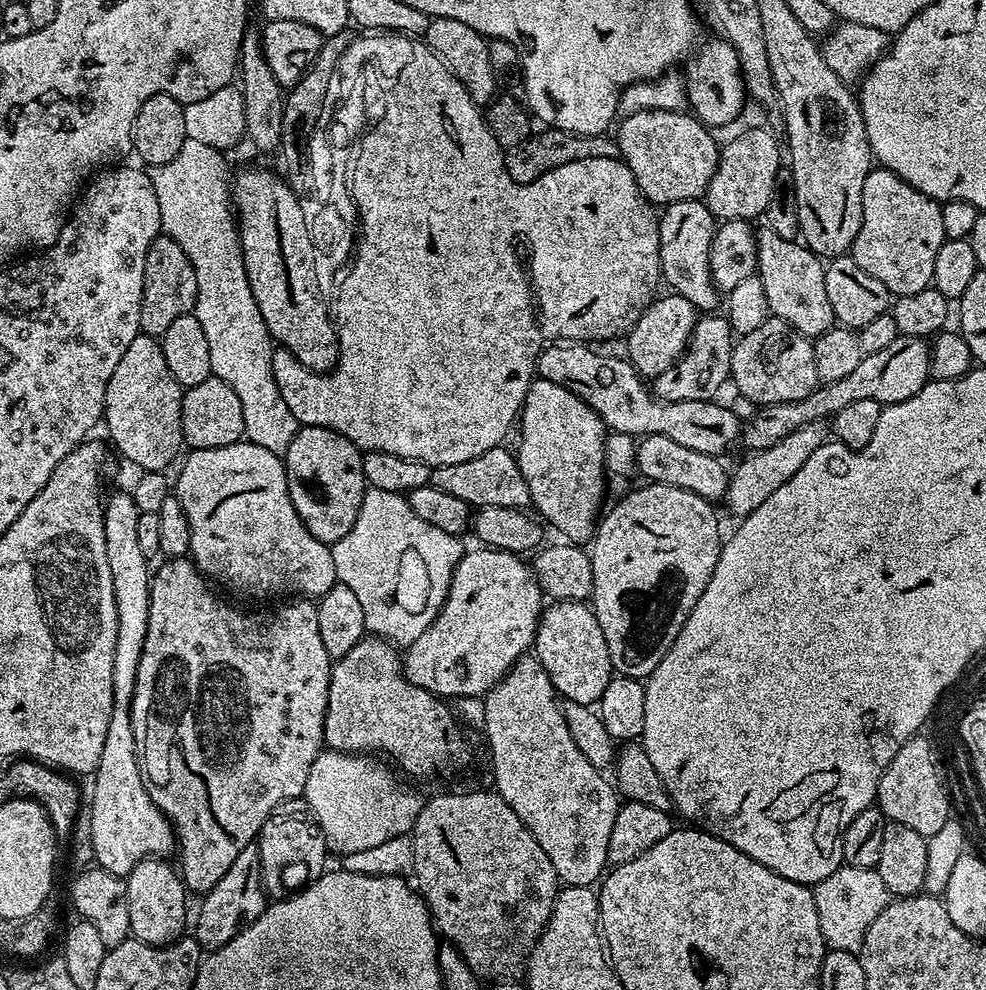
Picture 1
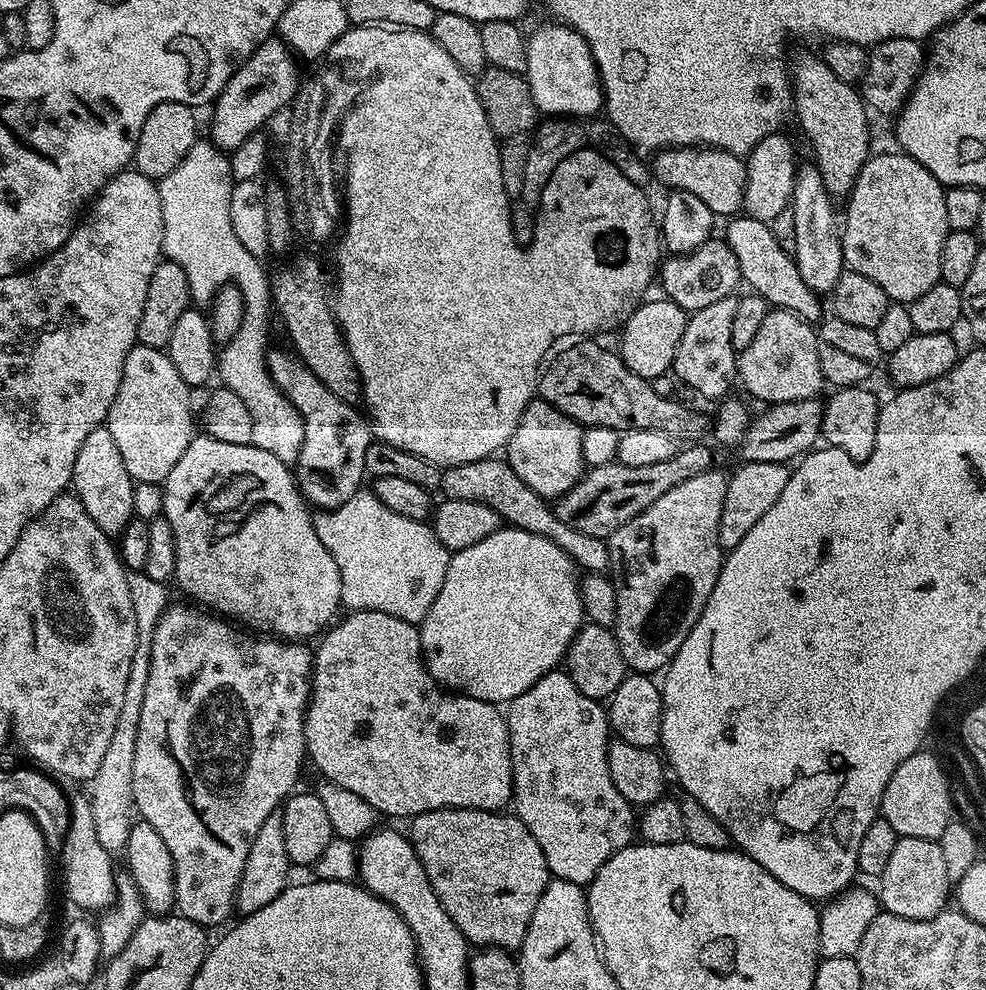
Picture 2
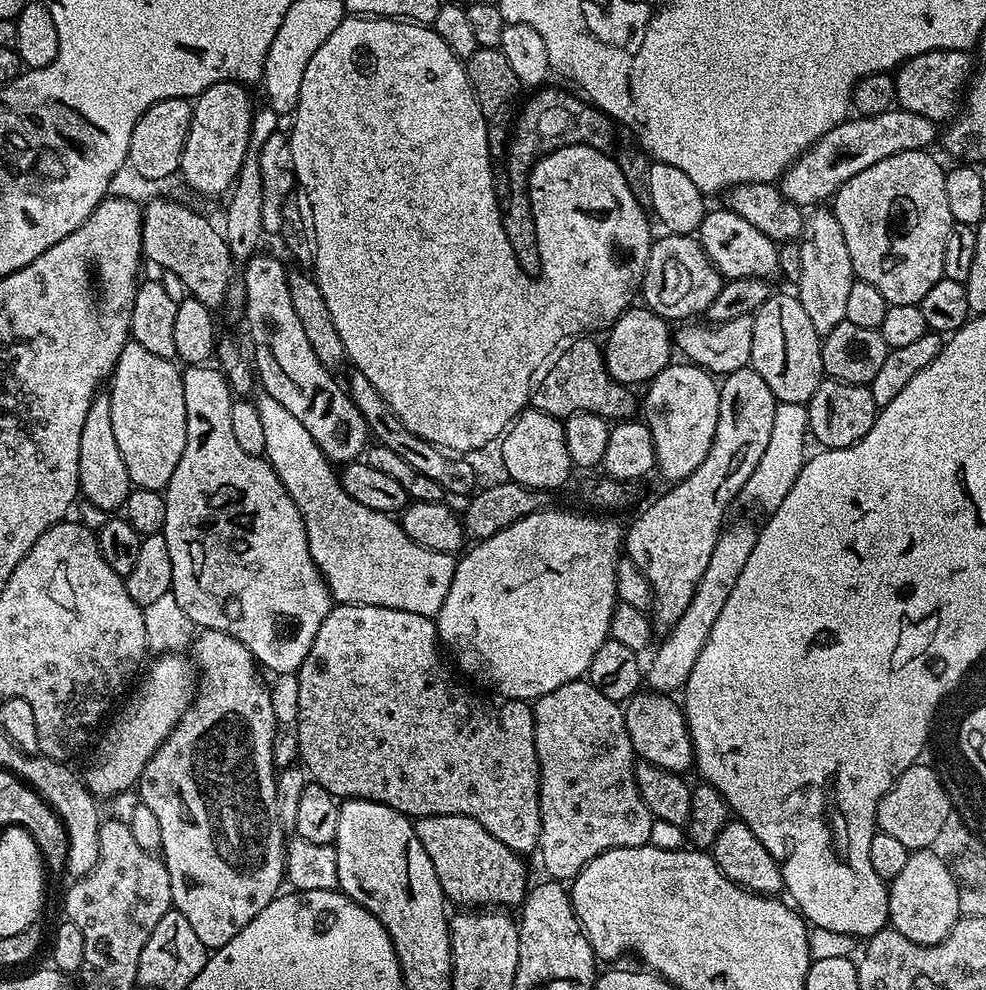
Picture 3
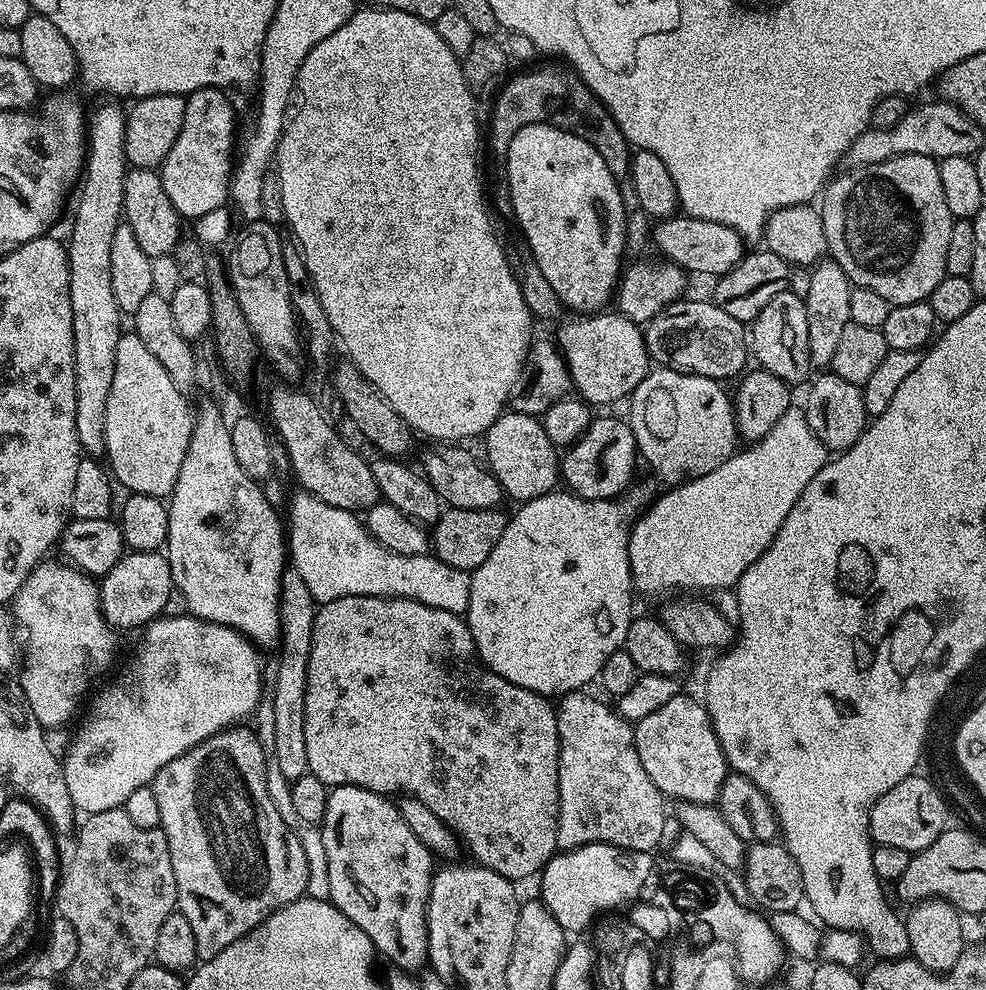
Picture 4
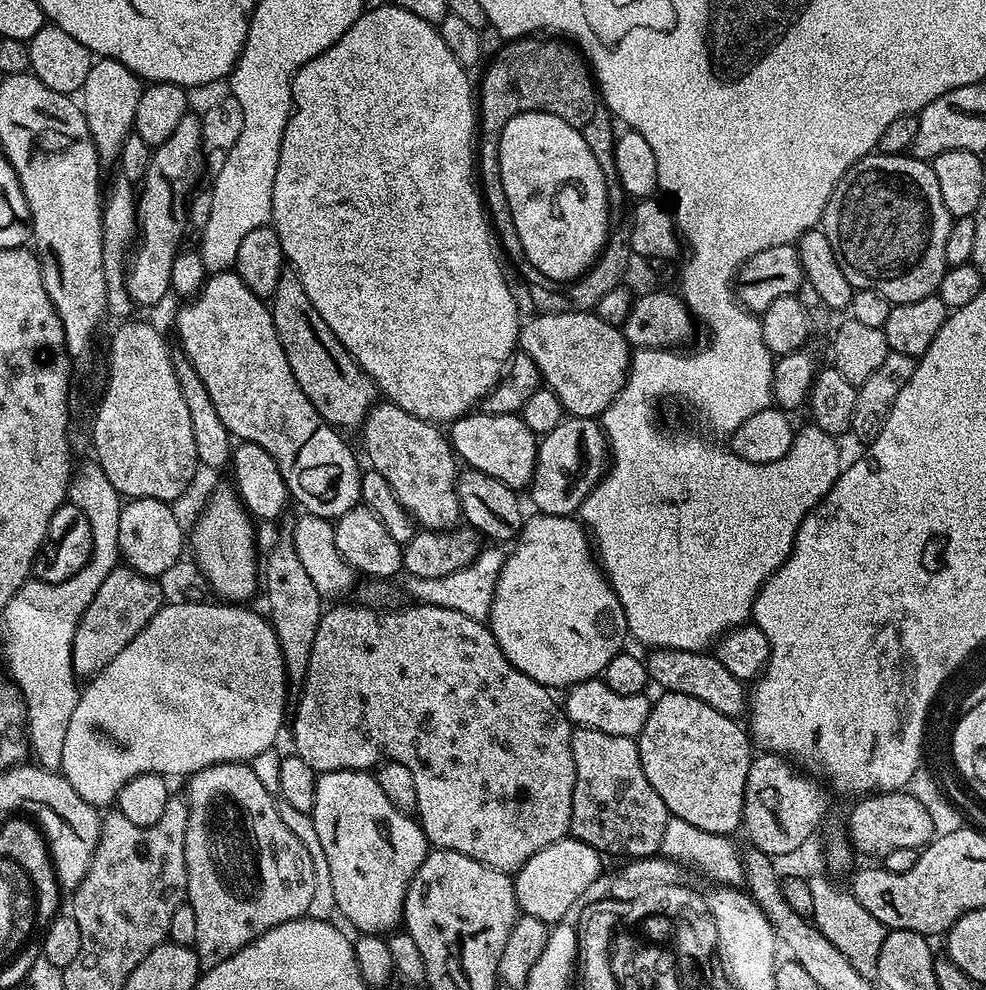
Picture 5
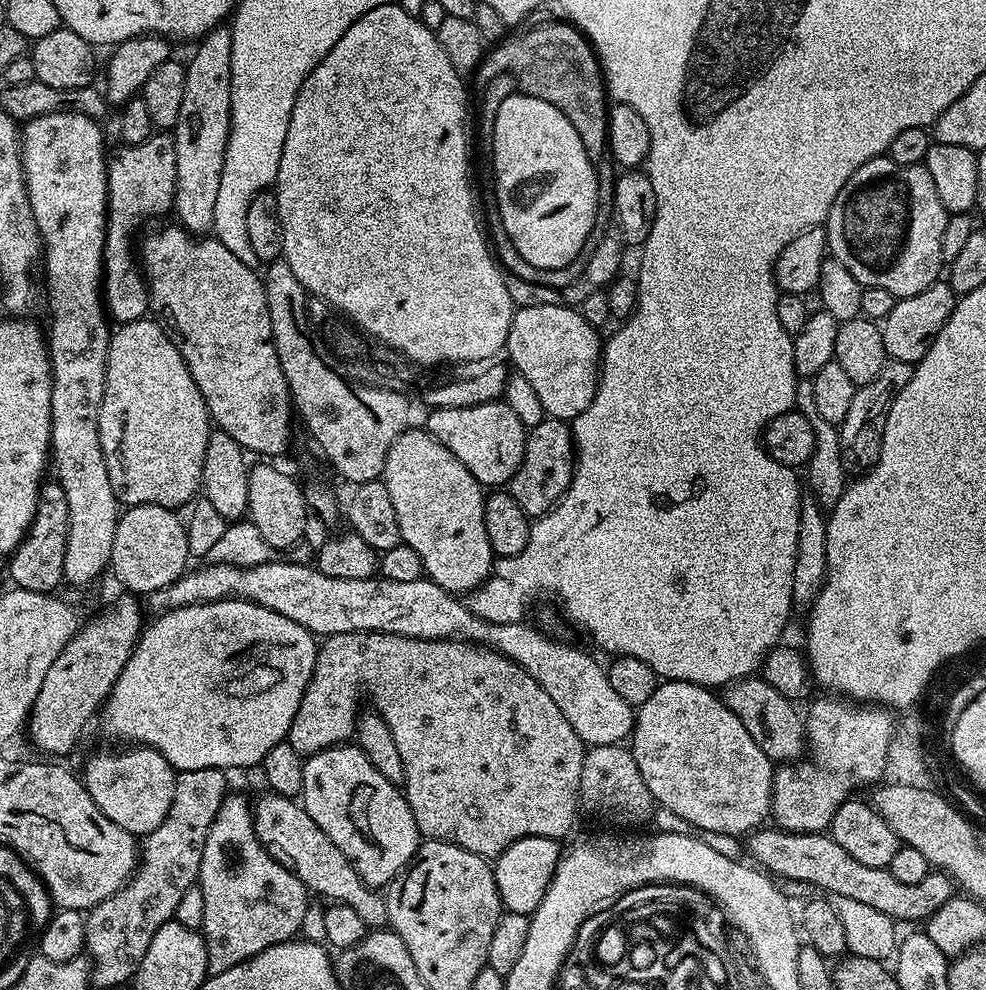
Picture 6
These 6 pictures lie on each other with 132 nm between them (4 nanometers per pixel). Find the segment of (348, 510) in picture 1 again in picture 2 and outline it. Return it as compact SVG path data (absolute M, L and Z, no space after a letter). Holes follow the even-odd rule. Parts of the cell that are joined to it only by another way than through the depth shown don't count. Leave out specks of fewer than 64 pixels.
M273 347L268 353L268 369L304 419L302 450L294 465L294 479L309 505L343 509L350 497L361 491L360 483L366 480L366 450L374 442L369 421L361 413L360 417L353 405L330 394L299 356L288 352Z

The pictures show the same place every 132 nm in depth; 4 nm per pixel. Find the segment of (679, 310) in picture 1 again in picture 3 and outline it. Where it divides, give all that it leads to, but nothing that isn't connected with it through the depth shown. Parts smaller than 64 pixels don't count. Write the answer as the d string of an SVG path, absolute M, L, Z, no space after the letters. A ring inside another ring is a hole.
M643 306L629 307L607 329L608 341L603 341L604 365L620 384L647 385L663 368L668 367L674 356L674 332L669 321Z

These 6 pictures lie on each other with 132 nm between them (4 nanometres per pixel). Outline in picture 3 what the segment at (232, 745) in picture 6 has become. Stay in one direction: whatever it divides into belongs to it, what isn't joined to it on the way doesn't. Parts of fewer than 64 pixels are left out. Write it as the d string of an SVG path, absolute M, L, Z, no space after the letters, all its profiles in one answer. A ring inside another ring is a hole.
M173 651L157 655L154 660L156 661L152 665L147 665L149 668L148 673L147 668L143 673L144 681L135 685L136 693L125 702L124 709L116 717L111 717L112 725L96 748L88 773L83 773L84 783L97 798L119 797L128 792L126 790L131 784L133 787L139 781L146 762L150 762L158 746L162 746L162 742L174 730L174 726L191 703L192 664L189 657L179 651Z

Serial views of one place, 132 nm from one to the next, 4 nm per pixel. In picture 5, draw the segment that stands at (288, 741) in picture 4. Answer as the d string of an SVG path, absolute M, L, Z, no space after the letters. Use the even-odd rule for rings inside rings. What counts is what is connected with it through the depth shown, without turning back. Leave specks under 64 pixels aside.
M280 538L276 545L270 550L267 551L266 558L268 561L263 561L262 564L262 588L268 591L268 608L267 611L270 613L270 619L272 622L272 628L276 632L276 637L278 638L278 644L282 646L282 658L284 659L284 665L286 666L286 674L288 675L288 683L292 686L300 686L304 683L304 675L306 674L306 670L310 666L310 650L314 650L314 637L318 635L318 622L320 621L321 616L324 615L326 608L325 605L320 605L322 603L322 597L314 586L314 582L310 582L310 578L306 575L306 569L302 566L302 561L298 559L298 550L292 544L291 539L288 538Z

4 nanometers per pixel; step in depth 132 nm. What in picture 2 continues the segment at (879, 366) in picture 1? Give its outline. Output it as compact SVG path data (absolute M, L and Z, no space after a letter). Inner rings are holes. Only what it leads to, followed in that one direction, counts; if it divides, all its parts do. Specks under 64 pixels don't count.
M819 399L769 404L763 410L765 412L761 416L751 417L746 434L738 445L741 461L761 466L784 464L787 460L795 461L803 457L817 447L824 413L823 403ZM696 442L691 446L681 447L666 462L650 462L642 466L626 466L613 462L606 466L588 468L584 475L566 494L556 497L554 507L561 522L566 522L574 530L582 534L594 534L594 538L608 537L626 522L630 522L642 510L654 506L666 490L674 490L674 486L682 486L689 478L709 471L713 467L712 452L704 442Z

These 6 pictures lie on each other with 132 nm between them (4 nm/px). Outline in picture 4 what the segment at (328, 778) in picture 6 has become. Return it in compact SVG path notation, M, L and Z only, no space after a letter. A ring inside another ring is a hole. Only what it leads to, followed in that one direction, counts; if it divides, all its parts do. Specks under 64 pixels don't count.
M335 786L329 791L325 816L318 828L322 843L326 848L326 859L329 866L330 892L328 900L338 910L342 910L342 914L346 914L346 918L350 918L350 922L354 922L354 926L358 926L358 930L362 930L366 934L366 938L370 938L370 942L375 946L377 953L383 959L385 956L391 967L401 968L416 974L428 964L428 895L430 894L430 886L434 875L434 863L432 864L434 856L414 834L414 830L410 830L410 826L406 826L399 807L395 803L391 804L388 800L391 799L387 795L371 792L358 786Z

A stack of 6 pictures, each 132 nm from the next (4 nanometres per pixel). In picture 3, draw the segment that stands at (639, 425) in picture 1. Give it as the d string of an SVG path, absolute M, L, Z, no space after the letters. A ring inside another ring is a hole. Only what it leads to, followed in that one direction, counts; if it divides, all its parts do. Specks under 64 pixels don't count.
M572 338L555 348L534 370L534 378L530 378L528 403L537 412L545 412L557 418L563 418L575 412L589 412L603 416L609 422L623 422L635 417L638 412L638 400L632 397L633 389L627 384L620 384L606 370L604 353L599 343L595 344L592 338Z

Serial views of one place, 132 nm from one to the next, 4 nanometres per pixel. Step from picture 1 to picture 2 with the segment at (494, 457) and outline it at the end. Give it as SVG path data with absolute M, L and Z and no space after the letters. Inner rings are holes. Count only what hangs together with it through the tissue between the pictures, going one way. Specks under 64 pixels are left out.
M481 458L478 462L466 462L462 466L452 466L443 469L440 477L439 491L449 500L458 502L482 502L482 506L490 506L500 516L501 521L507 522L513 528L521 528L530 534L538 534L542 538L550 538L558 550L566 550L566 554L588 574L604 574L609 571L608 545L602 538L594 538L594 534L582 534L566 522L561 522L555 507L545 500L514 470L504 458Z

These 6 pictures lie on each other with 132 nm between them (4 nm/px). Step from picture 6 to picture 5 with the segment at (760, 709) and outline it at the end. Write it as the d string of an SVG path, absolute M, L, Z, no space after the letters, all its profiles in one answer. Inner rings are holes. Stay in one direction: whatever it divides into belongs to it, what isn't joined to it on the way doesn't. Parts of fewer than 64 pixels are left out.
M654 648L647 655L649 681L653 685L657 684L660 690L690 694L690 698L698 698L706 702L706 706L714 706L718 714L726 714L733 718L745 715L749 698L745 681L734 678L734 674L730 674L730 670L726 670L726 666L722 666L722 662L714 654L709 654L707 651Z

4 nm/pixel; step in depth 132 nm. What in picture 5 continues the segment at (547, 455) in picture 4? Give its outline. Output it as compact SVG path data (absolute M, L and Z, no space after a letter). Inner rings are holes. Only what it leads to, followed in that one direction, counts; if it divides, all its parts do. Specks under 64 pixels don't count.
M476 410L451 421L450 428L452 450L463 463L465 460L468 468L490 474L490 478L498 478L498 482L513 490L531 485L538 437L519 414L486 414Z

